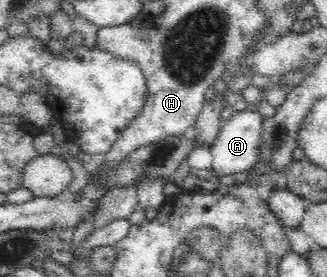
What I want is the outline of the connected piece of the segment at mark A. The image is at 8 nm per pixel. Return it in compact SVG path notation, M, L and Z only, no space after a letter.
M252 106L245 112L235 112L229 120L221 124L220 132L210 146L212 153L211 166L214 171L214 177L223 178L223 176L233 176L233 174L245 174L259 159L258 151L260 148L260 131L263 116L252 109Z

